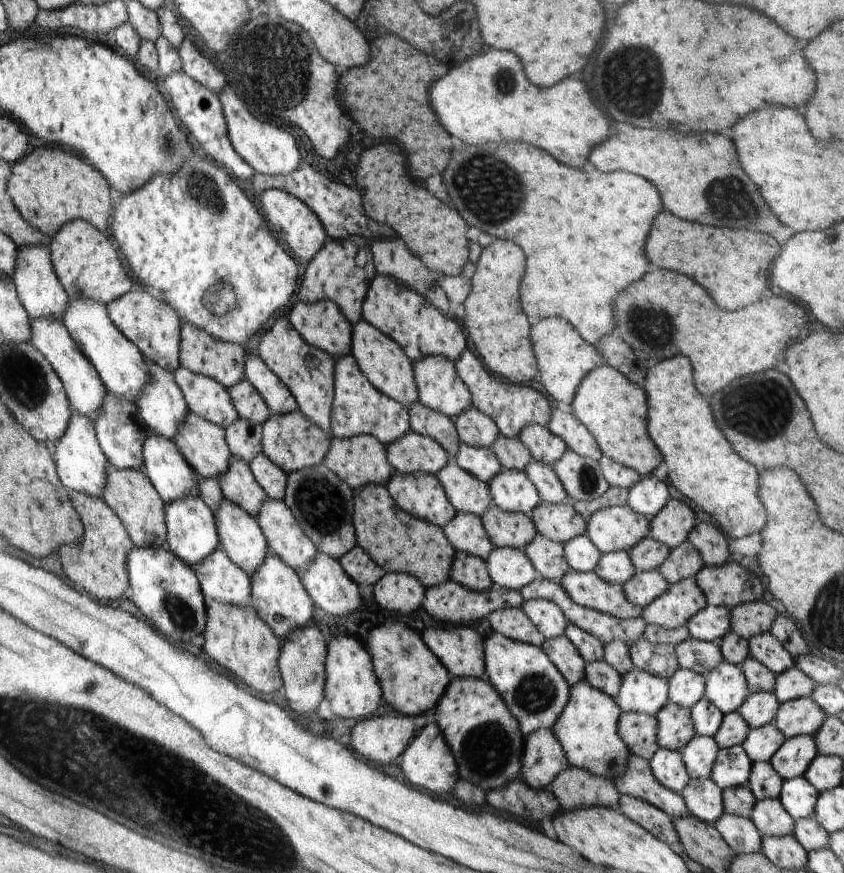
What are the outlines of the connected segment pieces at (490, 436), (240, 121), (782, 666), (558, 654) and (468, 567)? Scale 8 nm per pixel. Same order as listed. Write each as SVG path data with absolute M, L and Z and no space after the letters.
M470 406L454 419L454 426L462 444L472 448L491 448L500 436L498 426L481 410Z
M224 86L224 90L218 96L232 147L255 172L266 176L282 176L292 174L300 166L302 158L296 146L296 140L288 132L262 122L262 118L258 118L258 114L254 114L250 106L246 107L246 100L244 104L236 96L232 86Z
M770 633L758 634L749 640L750 657L766 666L775 677L795 666L795 660Z
M562 635L554 640L545 639L540 648L550 658L550 662L558 668L558 672L562 674L569 688L585 679L586 663L566 636Z
M456 551L450 577L453 582L474 592L492 590L487 565L480 558Z

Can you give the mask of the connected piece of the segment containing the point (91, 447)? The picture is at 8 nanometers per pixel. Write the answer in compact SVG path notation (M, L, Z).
M74 413L68 432L55 446L54 458L57 459L58 474L62 476L62 482L66 482L66 488L89 497L104 497L108 486L106 455L101 449L96 427L90 418Z

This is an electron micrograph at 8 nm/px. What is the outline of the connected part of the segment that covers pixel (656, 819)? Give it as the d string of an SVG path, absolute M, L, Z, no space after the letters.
M622 795L617 806L617 810L634 824L642 826L654 838L660 842L675 848L679 843L679 837L674 829L673 820L662 810L644 802L638 798Z

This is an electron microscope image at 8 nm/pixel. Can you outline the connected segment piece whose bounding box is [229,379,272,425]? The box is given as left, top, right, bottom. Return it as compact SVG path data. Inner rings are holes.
M245 379L229 389L230 398L237 415L263 425L272 412L262 400L262 396Z

